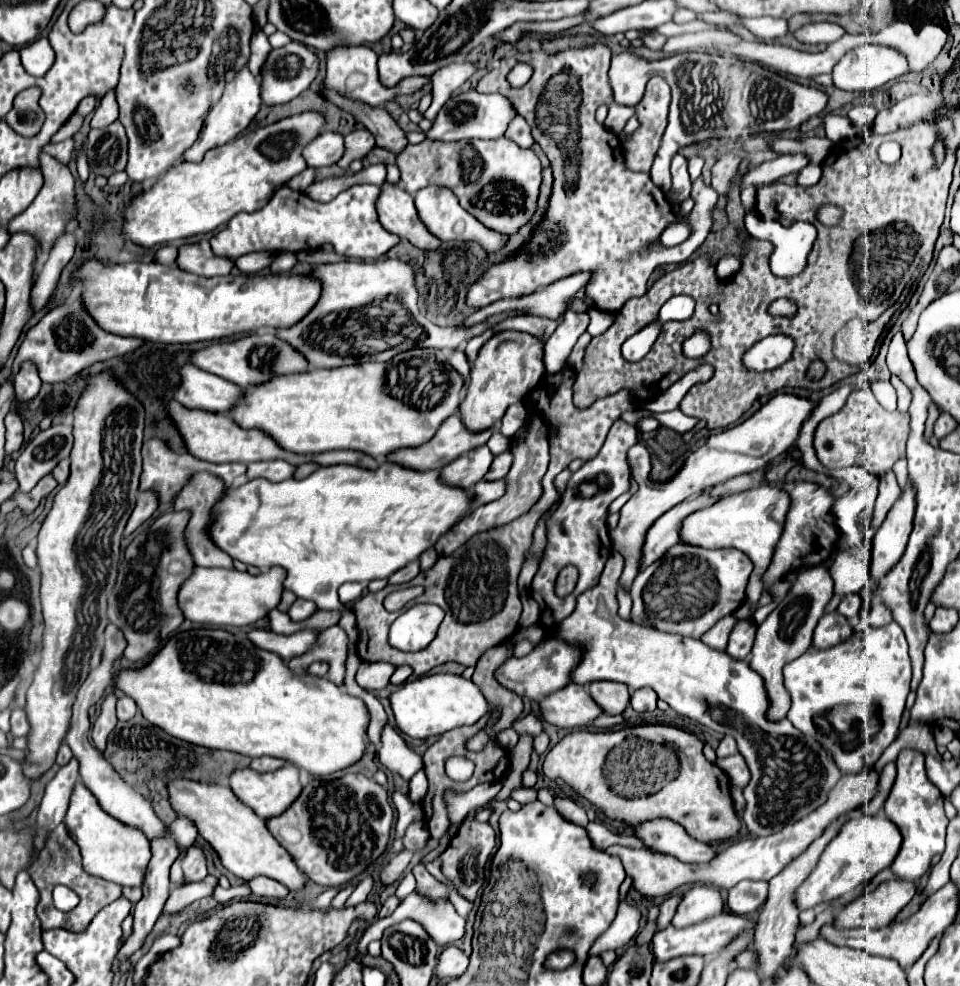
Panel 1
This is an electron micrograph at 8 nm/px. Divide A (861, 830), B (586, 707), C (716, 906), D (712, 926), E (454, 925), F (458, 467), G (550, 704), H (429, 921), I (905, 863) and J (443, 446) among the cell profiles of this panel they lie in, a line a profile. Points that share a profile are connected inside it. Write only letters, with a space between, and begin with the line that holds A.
A
B G
C
D
E H
F
I
J

